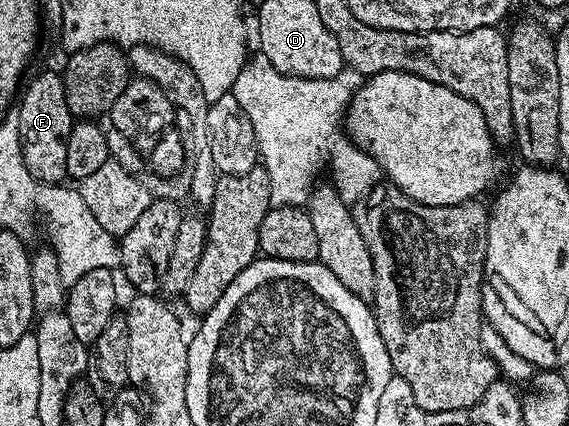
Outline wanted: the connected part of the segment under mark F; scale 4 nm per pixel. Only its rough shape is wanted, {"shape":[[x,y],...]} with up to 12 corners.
{"shape":[[57,71],[16,108],[24,166],[39,184],[67,179],[68,110]]}

